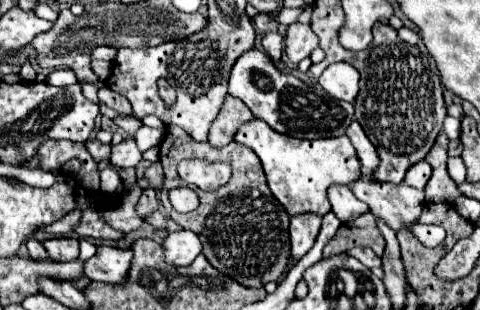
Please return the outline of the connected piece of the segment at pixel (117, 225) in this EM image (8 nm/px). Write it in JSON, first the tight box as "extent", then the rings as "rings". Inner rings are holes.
{"extent":[103,183,143,232],"rings":[[[135,183],[130,189],[124,193],[124,202],[119,206],[109,206],[109,208],[103,208],[103,220],[115,228],[115,230],[121,230],[121,232],[131,232],[131,230],[137,230],[143,220],[141,216],[137,214],[136,205],[142,194],[141,187]]]}

